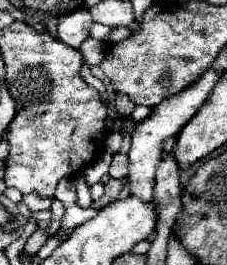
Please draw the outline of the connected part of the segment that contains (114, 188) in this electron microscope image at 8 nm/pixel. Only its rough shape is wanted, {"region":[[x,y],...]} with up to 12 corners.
{"region":[[111,178],[105,184],[105,196],[91,202],[91,208],[107,206],[121,192],[123,180]]}

